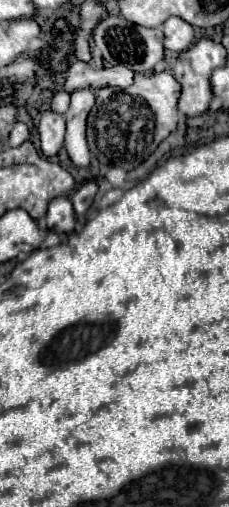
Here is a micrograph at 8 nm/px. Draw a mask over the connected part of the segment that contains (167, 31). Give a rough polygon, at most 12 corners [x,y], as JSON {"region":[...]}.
{"region":[[178,16],[162,24],[164,48],[184,52],[194,40],[192,26]]}

